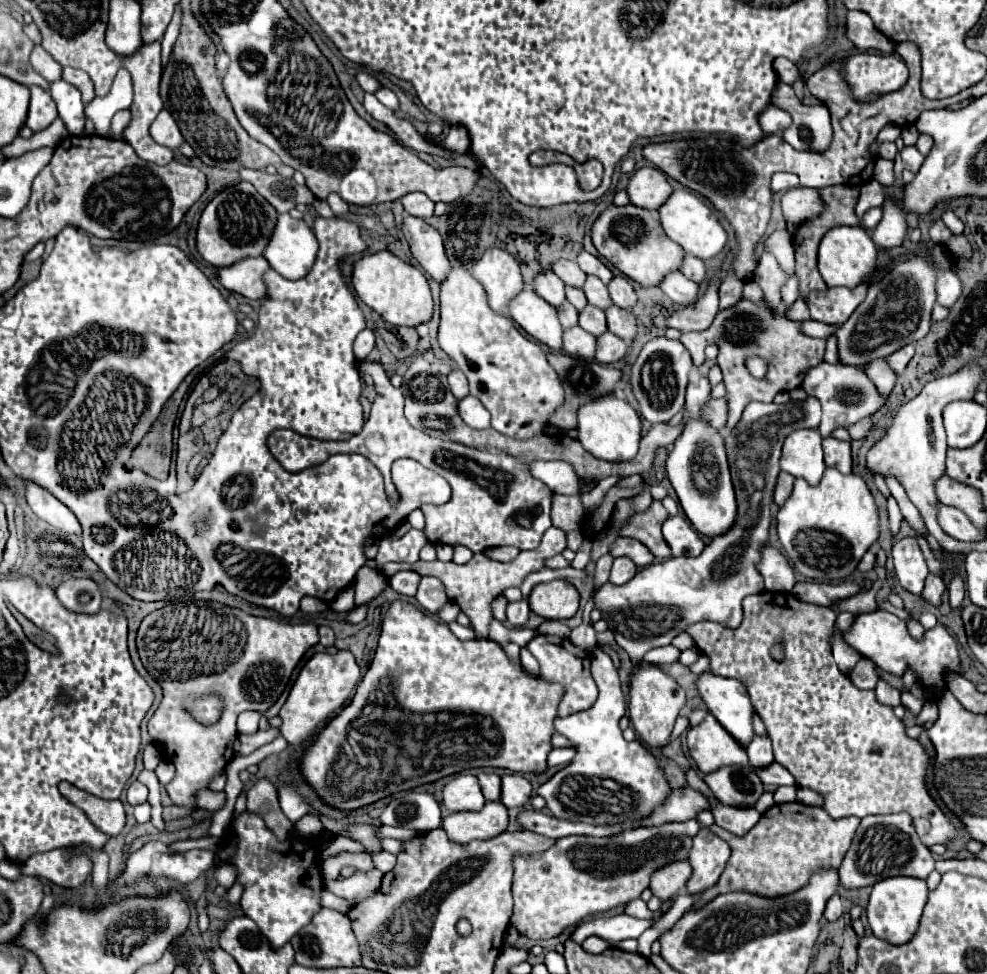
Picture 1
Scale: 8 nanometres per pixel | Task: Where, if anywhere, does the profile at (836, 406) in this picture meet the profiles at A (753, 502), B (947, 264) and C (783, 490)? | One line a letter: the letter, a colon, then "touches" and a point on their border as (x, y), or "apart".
A: touches (820, 415)
B: touches (847, 364)
C: apart

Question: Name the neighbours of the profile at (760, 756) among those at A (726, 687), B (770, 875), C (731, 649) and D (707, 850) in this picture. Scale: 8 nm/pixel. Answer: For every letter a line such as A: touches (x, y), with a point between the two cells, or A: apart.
A: touches (750, 740)
B: apart
C: touches (771, 746)
D: apart

